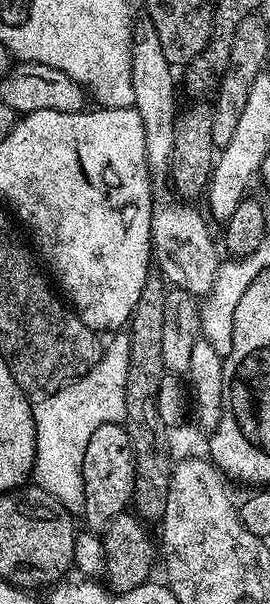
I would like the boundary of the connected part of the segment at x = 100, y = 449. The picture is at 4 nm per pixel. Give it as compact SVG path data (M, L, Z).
M119 423L102 425L91 435L86 445L86 457L82 457L82 481L86 493L86 509L82 519L88 522L85 523L87 530L103 532L119 515L125 514L132 502L135 476L134 453L126 429Z

